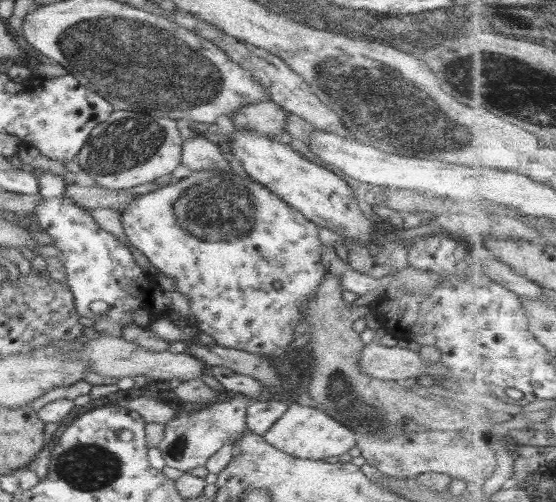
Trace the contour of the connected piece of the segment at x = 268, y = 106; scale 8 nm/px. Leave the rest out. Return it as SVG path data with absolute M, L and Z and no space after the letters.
M270 101L246 104L231 116L238 128L264 136L281 135L289 122L287 110Z

